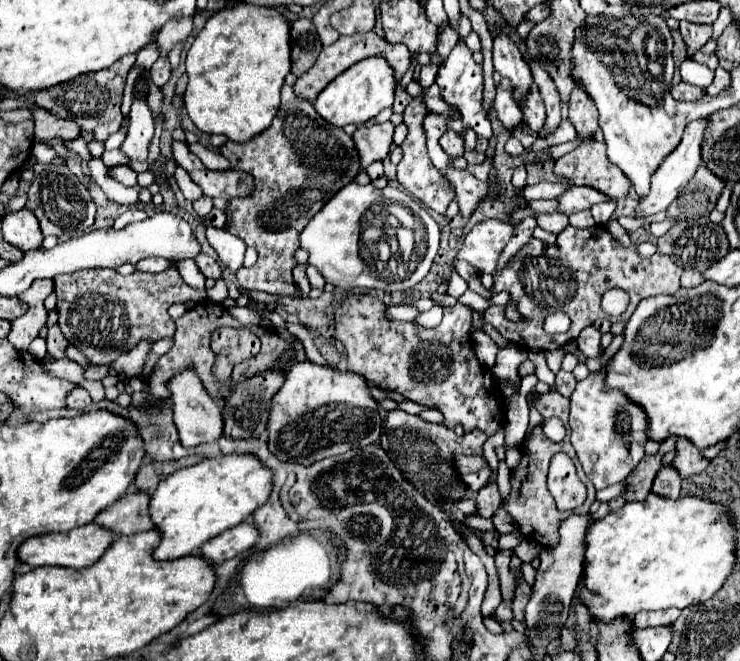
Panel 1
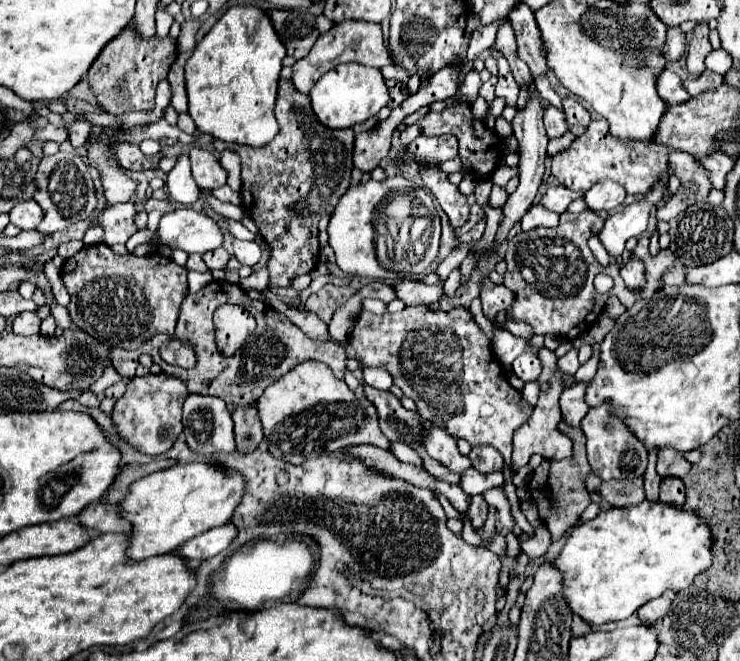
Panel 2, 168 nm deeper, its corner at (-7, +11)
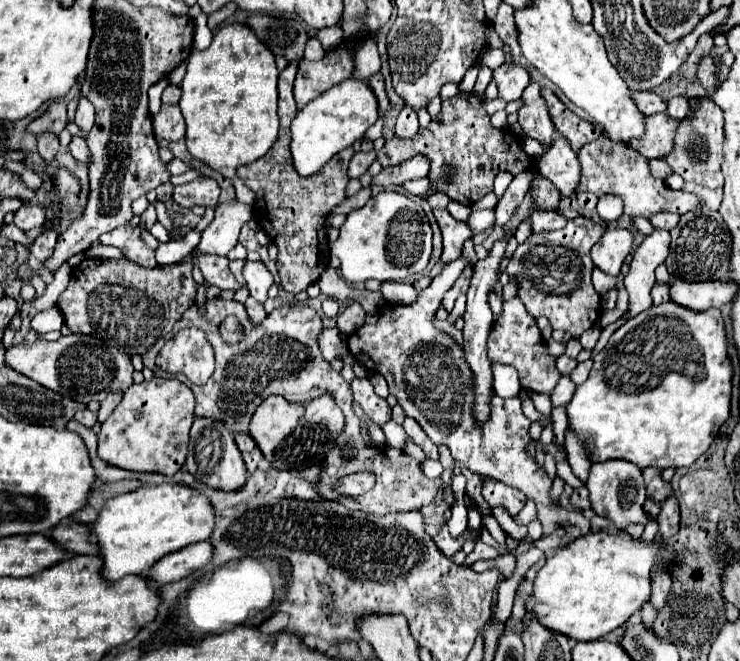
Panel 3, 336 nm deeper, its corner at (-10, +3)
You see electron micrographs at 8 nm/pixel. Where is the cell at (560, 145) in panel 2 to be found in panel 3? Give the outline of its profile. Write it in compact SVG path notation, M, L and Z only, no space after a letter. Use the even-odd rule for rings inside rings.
M530 85L522 95L522 109L518 111L518 123L524 129L526 137L540 141L542 145L550 145L554 123L550 121L550 113L546 109L546 101L542 101L538 85Z

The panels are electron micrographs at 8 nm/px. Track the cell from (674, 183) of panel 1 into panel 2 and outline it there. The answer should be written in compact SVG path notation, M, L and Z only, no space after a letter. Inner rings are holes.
M657 185L645 199L629 207L623 207L605 221L597 237L609 255L621 257L627 239L637 237L647 229L649 209L661 201L661 195L663 195L663 185Z

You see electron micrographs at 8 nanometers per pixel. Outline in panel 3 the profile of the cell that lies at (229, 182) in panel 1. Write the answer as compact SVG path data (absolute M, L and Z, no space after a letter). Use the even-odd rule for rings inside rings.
M198 177L190 183L174 187L174 201L184 209L192 209L194 205L214 207L218 203L218 195L220 185L210 177Z

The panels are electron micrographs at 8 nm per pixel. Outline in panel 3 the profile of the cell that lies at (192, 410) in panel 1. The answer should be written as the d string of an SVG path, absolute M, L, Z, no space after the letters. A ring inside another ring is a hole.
M196 417L190 429L190 445L188 445L188 459L184 463L184 469L190 471L196 479L208 483L210 487L224 489L224 491L236 491L242 489L242 485L248 479L246 465L242 461L242 455L238 453L238 447L234 445L234 437L230 431L224 429L222 421L210 421L210 417Z

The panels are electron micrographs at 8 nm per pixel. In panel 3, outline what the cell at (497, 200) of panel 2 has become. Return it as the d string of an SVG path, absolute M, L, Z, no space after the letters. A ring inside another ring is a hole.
M480 209L480 211L472 211L472 215L468 217L468 225L472 227L472 233L480 233L488 227L494 225L494 211L492 209Z

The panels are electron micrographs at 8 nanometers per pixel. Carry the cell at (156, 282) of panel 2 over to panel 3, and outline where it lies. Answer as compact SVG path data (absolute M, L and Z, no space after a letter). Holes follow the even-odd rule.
M86 257L80 265L72 267L70 283L66 291L58 297L58 309L64 315L64 321L72 333L84 333L98 337L102 341L110 341L118 345L122 353L144 355L160 337L166 337L172 327L182 319L182 313L196 303L196 285L192 279L192 261L180 261L164 267L142 267L128 259L92 259Z

